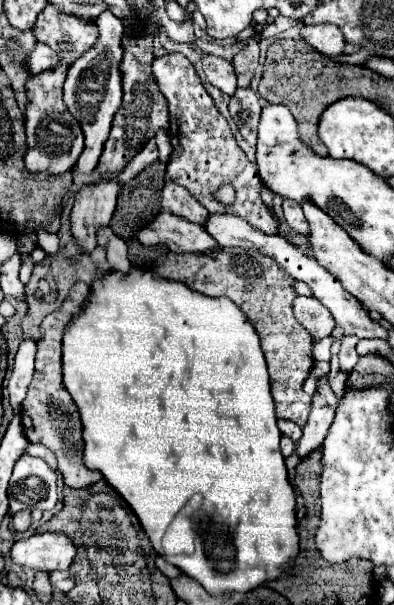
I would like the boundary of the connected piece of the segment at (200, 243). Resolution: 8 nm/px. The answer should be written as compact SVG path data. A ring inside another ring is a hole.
M160 212L150 224L146 224L140 232L136 232L136 238L144 246L156 246L166 244L172 252L186 254L186 252L206 252L212 250L216 240L208 236L204 226L192 224L180 216L174 216L172 212Z

